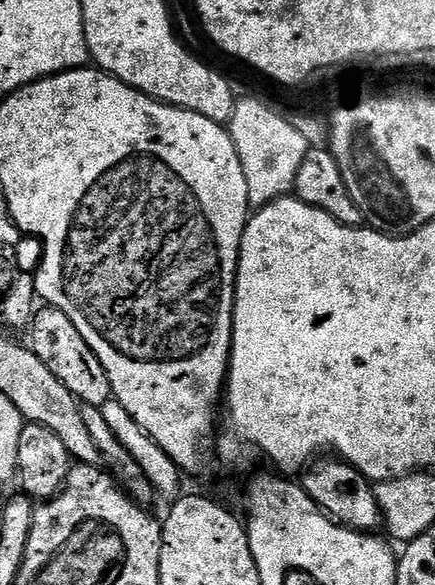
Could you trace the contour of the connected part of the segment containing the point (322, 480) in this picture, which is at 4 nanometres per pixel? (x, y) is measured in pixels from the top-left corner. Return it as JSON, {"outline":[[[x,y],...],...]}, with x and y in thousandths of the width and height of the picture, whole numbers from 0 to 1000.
{"outline":[[[745,779],[720,788],[715,803],[717,810],[701,809],[697,812],[701,817],[694,817],[703,848],[713,848],[713,855],[722,855],[722,862],[731,862],[731,868],[766,892],[830,909],[864,909],[871,908],[871,899],[876,904],[874,863],[864,853],[857,826],[848,824],[841,814],[832,814],[791,785],[770,779]]]}

